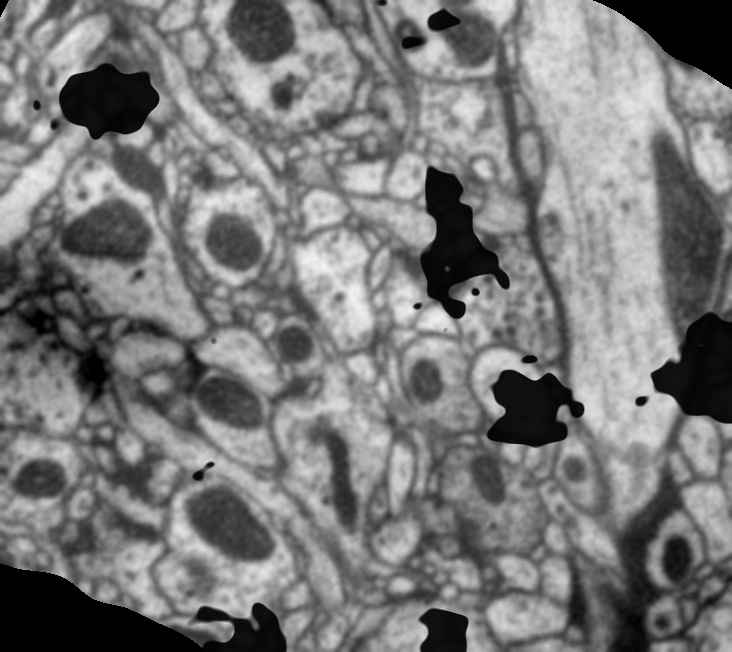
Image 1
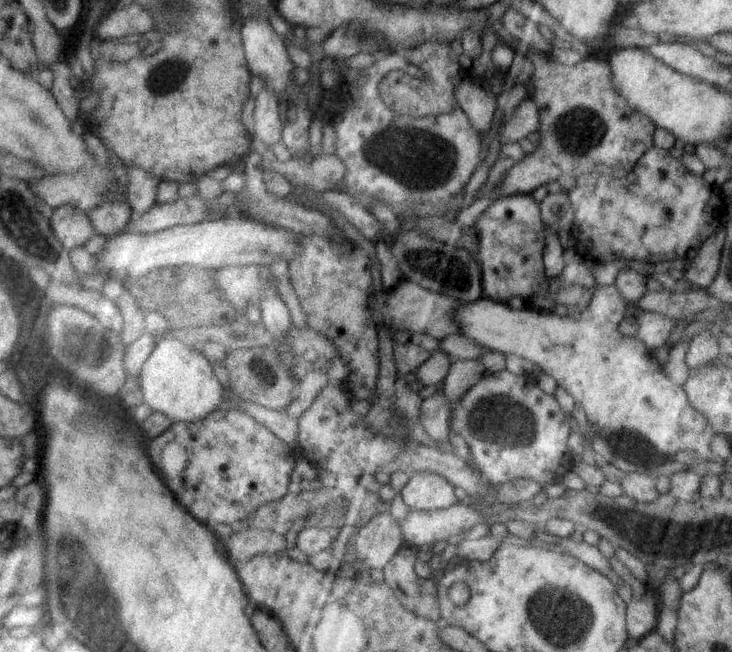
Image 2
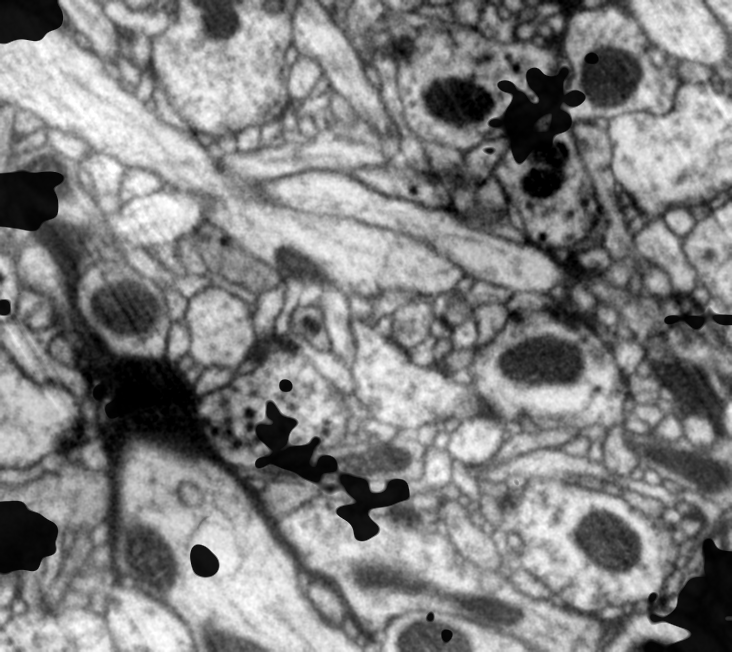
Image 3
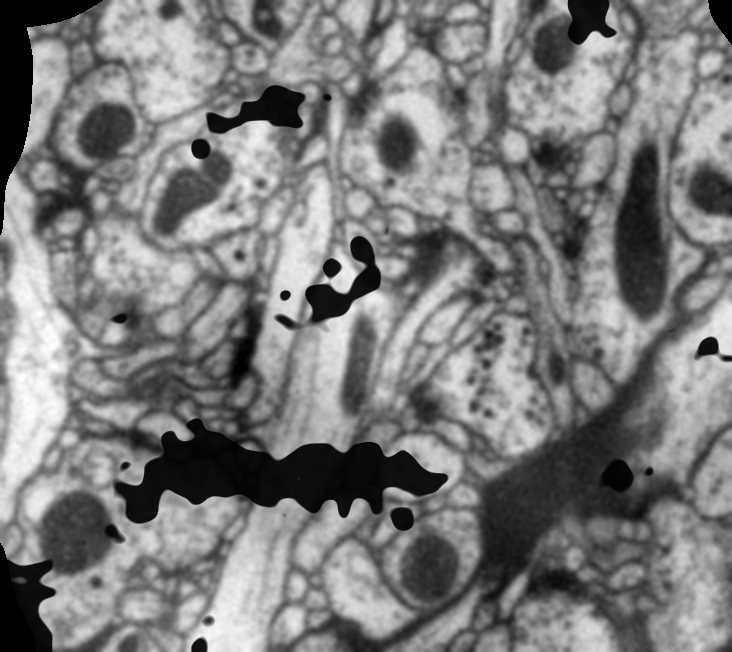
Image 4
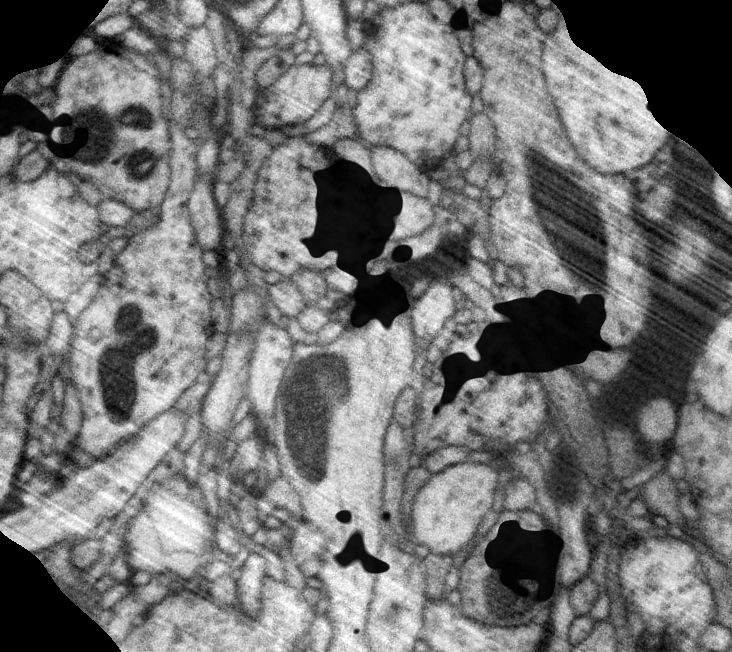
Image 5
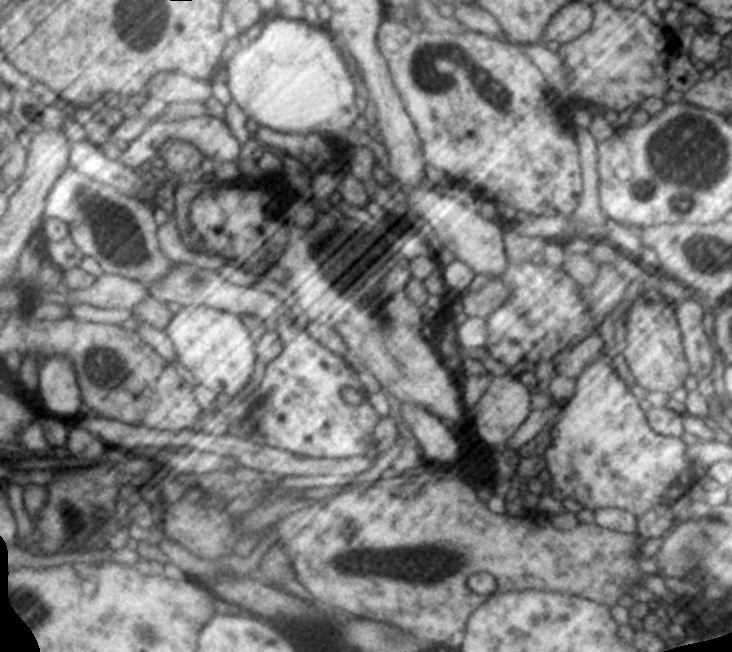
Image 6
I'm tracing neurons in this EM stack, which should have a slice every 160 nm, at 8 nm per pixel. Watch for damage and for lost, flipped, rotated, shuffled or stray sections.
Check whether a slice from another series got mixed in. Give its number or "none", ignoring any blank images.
none

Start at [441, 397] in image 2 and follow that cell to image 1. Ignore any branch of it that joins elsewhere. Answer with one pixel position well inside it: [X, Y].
[321, 208]

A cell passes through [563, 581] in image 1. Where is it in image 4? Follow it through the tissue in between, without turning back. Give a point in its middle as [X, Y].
[290, 624]

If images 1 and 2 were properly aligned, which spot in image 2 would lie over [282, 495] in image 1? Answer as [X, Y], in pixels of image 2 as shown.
[357, 205]

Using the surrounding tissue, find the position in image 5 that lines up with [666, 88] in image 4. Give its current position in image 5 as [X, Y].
[512, 48]

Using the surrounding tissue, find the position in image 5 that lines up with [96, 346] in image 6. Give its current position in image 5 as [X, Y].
[488, 619]

